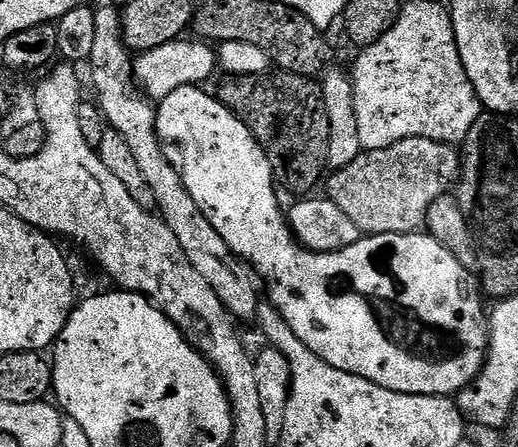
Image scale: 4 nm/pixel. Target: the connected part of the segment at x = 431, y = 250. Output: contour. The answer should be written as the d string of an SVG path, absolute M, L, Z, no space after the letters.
M199 85L173 89L173 93L158 100L155 113L155 132L159 134L159 142L166 145L167 159L171 163L171 167L181 177L185 189L189 189L189 197L193 197L193 201L197 201L197 209L201 209L201 213L205 213L209 225L213 225L213 229L217 229L217 233L221 233L225 245L235 254L236 260L243 262L244 259L245 262L255 266L256 273L263 278L263 283L267 286L266 298L281 313L281 317L285 319L291 332L309 350L317 353L317 357L321 357L326 363L333 365L333 369L341 369L345 373L365 377L365 381L373 381L373 385L381 385L381 389L393 389L393 393L455 397L463 387L472 383L487 357L488 342L488 324L485 322L485 309L483 313L482 303L484 300L473 282L472 272L463 268L457 261L457 257L453 257L453 253L449 253L449 249L445 249L435 238L426 233L369 235L360 237L357 242L345 249L329 253L310 251L309 248L304 247L291 231L291 224L284 208L283 211L279 208L279 199L275 196L277 180L274 173L271 172L271 166L261 145L252 137L250 129L226 105L220 103L214 94L206 95L203 90L204 88Z

